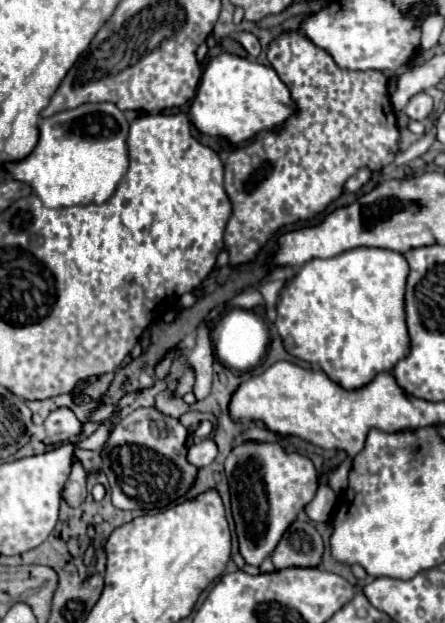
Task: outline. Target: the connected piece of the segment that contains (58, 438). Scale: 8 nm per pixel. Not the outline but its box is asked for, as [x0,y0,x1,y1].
[30,408,82,446]

